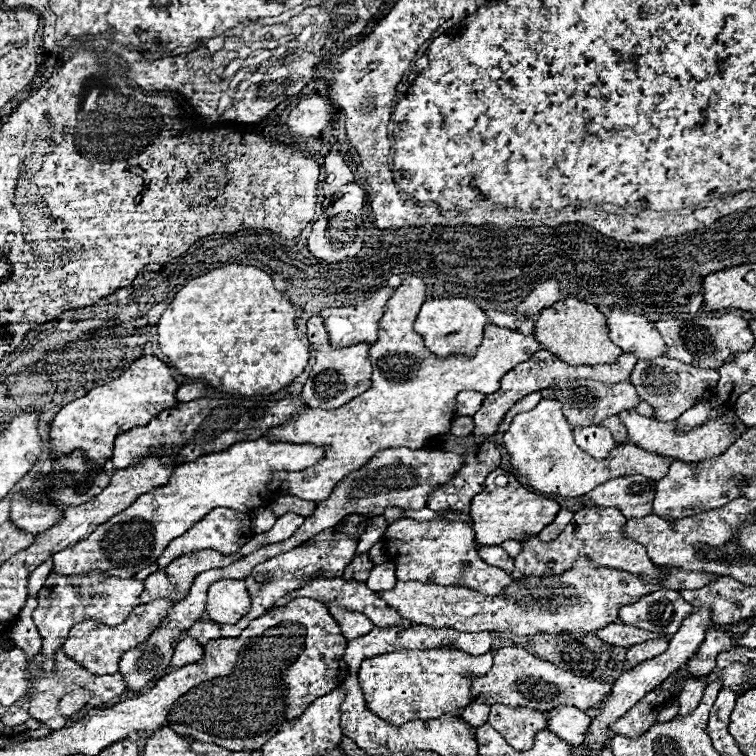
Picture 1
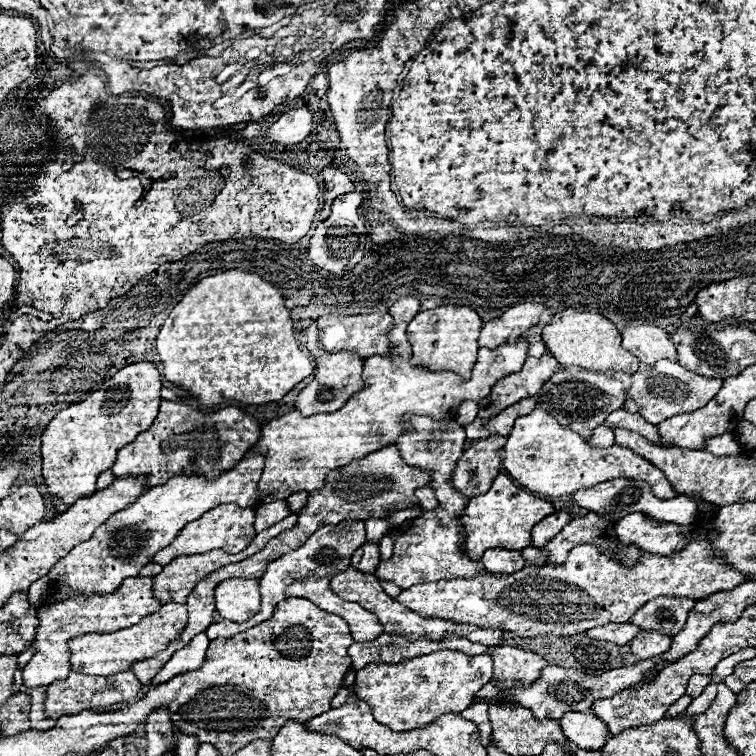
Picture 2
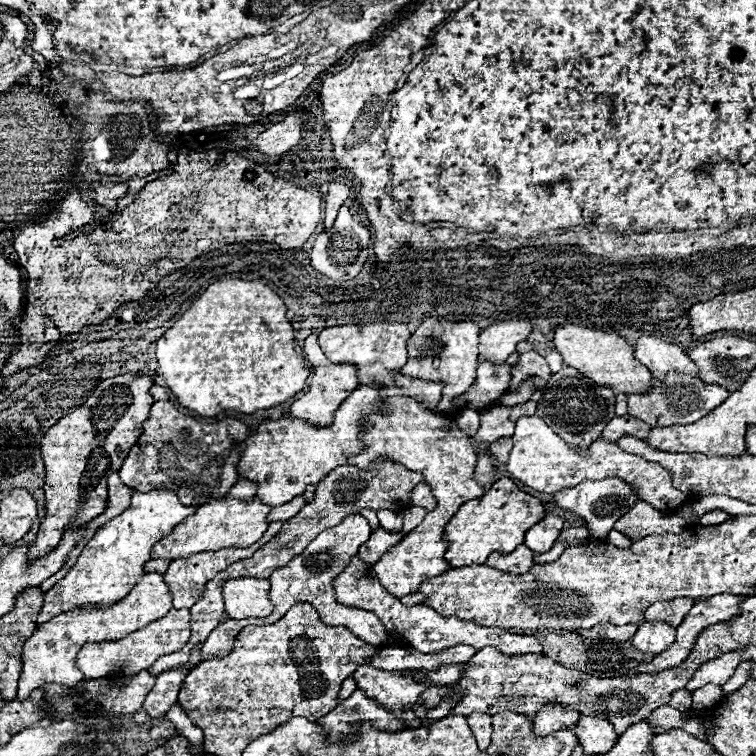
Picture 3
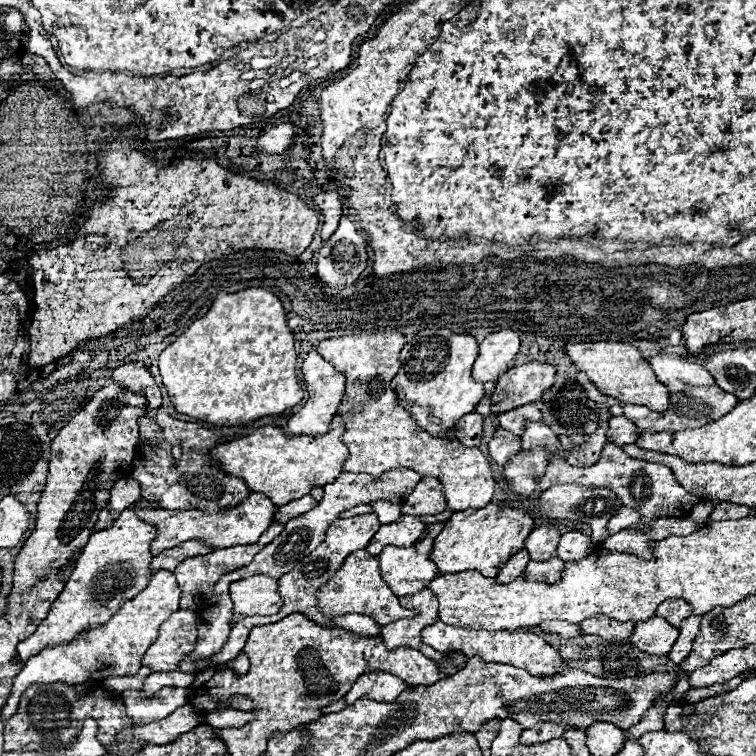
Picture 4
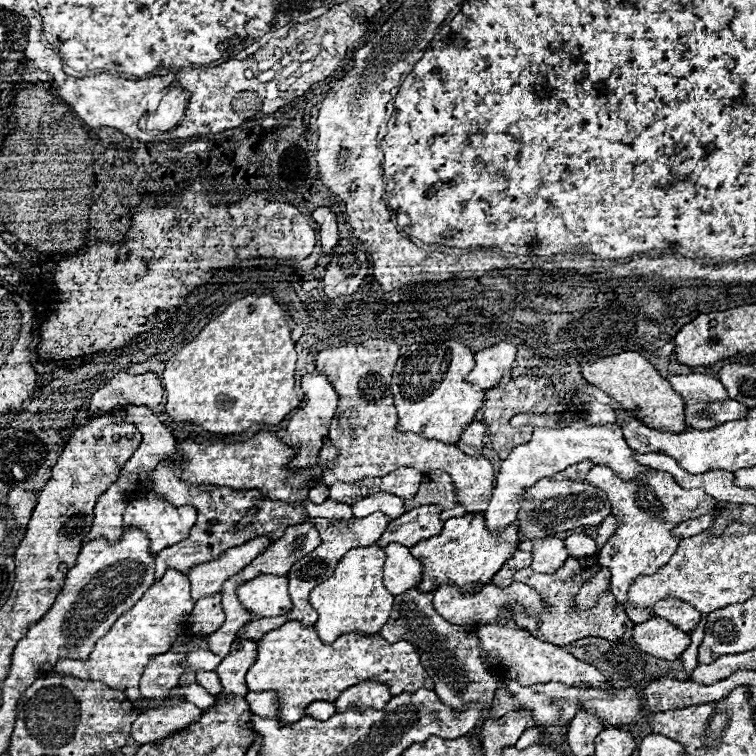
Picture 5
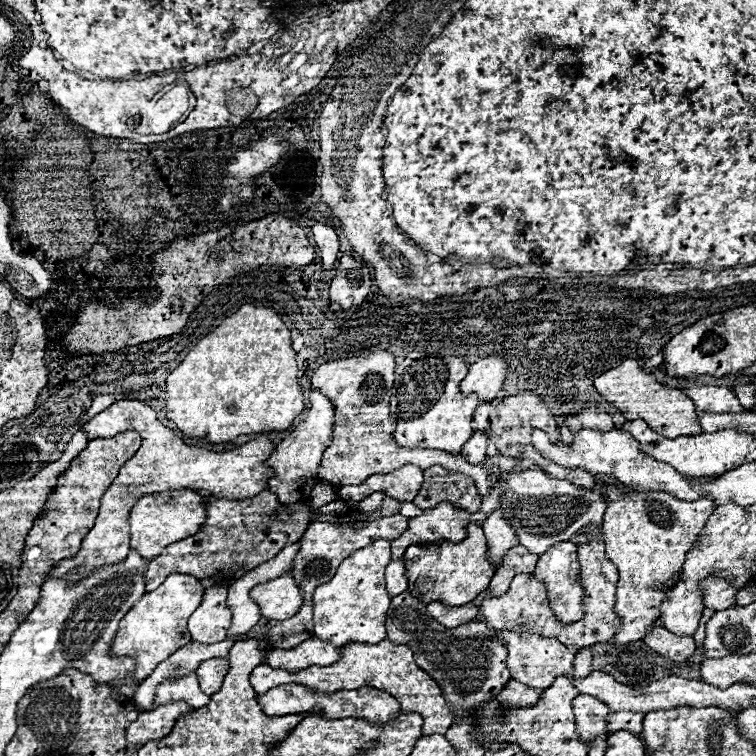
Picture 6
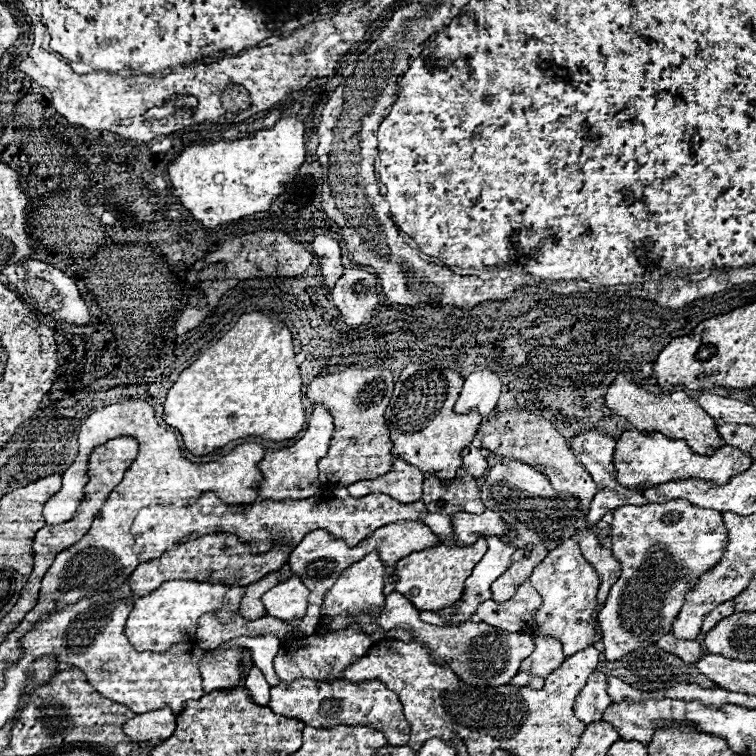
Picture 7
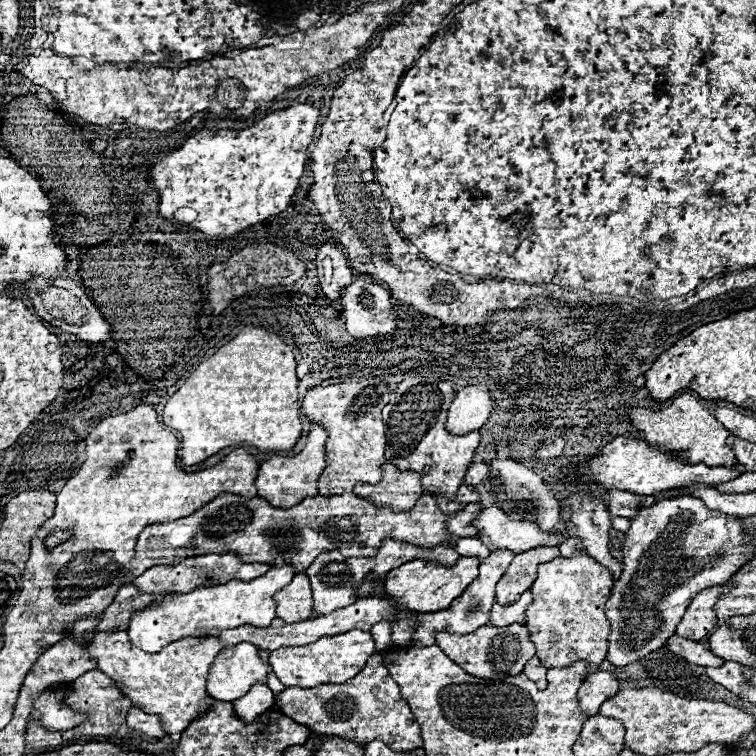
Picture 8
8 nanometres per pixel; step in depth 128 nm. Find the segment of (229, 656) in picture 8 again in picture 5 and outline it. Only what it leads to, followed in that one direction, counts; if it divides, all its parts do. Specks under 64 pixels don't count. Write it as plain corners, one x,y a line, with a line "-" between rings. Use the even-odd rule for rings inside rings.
198,670
198,672
196,672
196,682
198,682
200,686
204,686
210,694
220,694
220,692
222,692
222,684
220,684
220,680
218,680
218,676
216,676
214,670
212,670
212,672

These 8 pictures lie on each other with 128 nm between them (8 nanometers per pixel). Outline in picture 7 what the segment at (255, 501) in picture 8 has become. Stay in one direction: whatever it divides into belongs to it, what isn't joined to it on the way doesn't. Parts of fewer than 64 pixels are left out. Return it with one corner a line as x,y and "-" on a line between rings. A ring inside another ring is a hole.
336,488
334,492
326,490
326,494
316,494
306,500
276,502
276,500
256,498
254,504
238,504
238,506
230,506
218,500
214,494
206,492
198,496
190,506
154,504
140,510
138,516
134,518
132,534
136,538
134,552
140,562
150,562
186,540
194,540
204,534
216,534
216,532
236,534
240,542
250,542
252,552
258,554
270,550
270,546
276,544
278,540
286,544
294,542
292,546
296,546
314,528
324,528
334,538
342,538
348,546
356,546
376,528
398,520
420,520
422,512
426,512
422,500
416,500
412,504
400,504
386,494
368,494
366,498
350,498
346,488

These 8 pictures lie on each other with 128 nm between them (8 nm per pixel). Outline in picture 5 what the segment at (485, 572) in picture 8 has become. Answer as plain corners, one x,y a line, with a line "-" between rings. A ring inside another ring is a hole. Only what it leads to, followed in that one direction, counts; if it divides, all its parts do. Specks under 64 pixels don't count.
618,424
582,426
582,428
574,428
574,426
534,428
532,440
516,446
500,466
500,472
496,476
494,494
490,500
492,504
484,512
486,526
490,530
498,530
498,528
512,524
516,520
518,510
520,510
524,490
534,486
534,482
538,482
538,478
552,478
554,474
558,474
564,468
578,464
582,460
592,460
594,464
610,466
620,478
626,478
626,480
634,478
640,470
646,470
646,466
640,466
632,458
632,450
628,448
628,444
622,436
622,428

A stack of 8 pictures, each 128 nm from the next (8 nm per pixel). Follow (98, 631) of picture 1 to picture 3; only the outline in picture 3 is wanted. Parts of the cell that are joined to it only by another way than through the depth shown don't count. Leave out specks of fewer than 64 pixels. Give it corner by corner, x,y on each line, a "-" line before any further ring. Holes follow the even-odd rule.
172,608
166,616
156,622
150,622
142,630
136,630
120,640
106,640
106,642
86,642
82,650
76,654
76,666
80,666
86,678
120,678
130,676
140,670
148,670
158,656
170,654
180,650
190,638
190,610

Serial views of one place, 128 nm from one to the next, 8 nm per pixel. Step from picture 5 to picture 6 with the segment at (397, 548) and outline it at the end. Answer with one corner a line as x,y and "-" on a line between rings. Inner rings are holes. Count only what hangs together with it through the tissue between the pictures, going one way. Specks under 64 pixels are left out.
404,558
390,560
390,564
386,566
386,590
390,596
398,596
398,594
408,590

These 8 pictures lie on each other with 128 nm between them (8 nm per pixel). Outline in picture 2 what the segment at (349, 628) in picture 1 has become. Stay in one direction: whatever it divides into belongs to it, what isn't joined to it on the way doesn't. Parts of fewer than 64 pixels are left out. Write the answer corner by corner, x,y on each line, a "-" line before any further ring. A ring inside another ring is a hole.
342,520
340,524
330,524
330,526
324,526
322,530
316,530
304,546
300,546
298,550
290,552
290,554
284,554
282,558
274,560
268,564
264,576
260,578
260,596
262,596
262,606
260,606
260,612
254,614
248,622
244,624
236,624
236,622
230,622
230,620
220,620
220,622
214,622
208,630
206,630
206,636
210,640
214,638
232,638
234,634
240,634
242,630
248,630
248,628
254,628
258,622
264,622
272,616
272,610
274,606
284,600
284,598
306,598
310,602
314,602
318,608
330,612
330,614
336,614
340,618
346,620
346,624
350,626
352,630
352,638
354,642
368,642
370,638
378,638
378,634
382,634
382,624
378,622
378,618
364,610
362,606
354,602
346,602
342,598
338,598
332,590
330,590
330,578
338,572
334,570
344,570
348,562
348,558
354,554
354,550
358,550
358,546
362,546
362,542
366,542
366,532
364,532
364,522
362,520

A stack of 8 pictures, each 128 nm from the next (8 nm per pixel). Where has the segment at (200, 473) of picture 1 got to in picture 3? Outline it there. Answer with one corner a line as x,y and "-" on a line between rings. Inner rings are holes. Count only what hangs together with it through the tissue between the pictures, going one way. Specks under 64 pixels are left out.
238,476
238,482
222,498
242,498
242,500
250,500
250,498
254,498
254,494
256,494
254,482
248,480
248,478
244,478
244,476
-
150,490
146,494
134,492
130,506
96,530
68,574
44,594
38,624
84,604
110,606
122,600
132,590
134,582
144,574
142,566
152,558
150,552
156,542
170,534
178,522
194,514
194,510
198,510
198,506
184,506
178,500
176,490

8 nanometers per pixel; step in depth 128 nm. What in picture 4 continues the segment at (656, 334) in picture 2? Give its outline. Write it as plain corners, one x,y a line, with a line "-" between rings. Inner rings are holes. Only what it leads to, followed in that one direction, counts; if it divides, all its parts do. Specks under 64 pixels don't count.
660,352
648,358
650,368
670,392
686,392
694,386
714,386
714,378
702,364
690,362
684,356

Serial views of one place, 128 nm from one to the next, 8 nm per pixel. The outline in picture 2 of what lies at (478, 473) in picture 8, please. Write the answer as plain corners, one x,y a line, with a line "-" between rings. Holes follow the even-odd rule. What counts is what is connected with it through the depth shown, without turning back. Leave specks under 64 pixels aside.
462,400
462,404
458,406
456,422
462,424
462,426
464,426
464,424
470,424
470,422
474,422
476,414
478,414
478,404
476,404
474,400

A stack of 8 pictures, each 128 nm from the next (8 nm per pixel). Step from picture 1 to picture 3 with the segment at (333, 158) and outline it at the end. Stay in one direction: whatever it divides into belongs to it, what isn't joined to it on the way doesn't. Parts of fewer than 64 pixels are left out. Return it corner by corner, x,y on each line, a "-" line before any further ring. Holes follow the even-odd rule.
324,182
320,186
320,192
322,192
322,198
324,198
324,220
322,220
322,228
324,230
330,230
334,220
336,220
336,214
342,206
342,202
350,196
350,188
346,184
340,182

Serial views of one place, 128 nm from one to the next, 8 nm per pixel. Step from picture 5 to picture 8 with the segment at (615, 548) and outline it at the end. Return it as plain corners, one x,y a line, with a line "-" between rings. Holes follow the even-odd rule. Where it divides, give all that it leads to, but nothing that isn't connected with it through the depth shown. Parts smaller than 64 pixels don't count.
680,496
640,508
624,532
624,572
604,608
612,624
606,660
626,666
662,648
692,598
704,588
724,584
738,566
752,558
746,544
748,538
742,536
738,518
710,510
698,498

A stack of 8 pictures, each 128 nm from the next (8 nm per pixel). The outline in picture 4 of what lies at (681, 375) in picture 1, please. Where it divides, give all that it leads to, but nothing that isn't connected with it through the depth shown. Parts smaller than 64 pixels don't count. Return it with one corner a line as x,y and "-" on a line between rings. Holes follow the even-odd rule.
698,386
690,392
678,392
670,394
670,404
668,410
664,412
654,412
648,406
638,406
638,404
624,404
624,416
630,418
640,430
690,430
690,426
704,426
706,422
712,422
714,418
720,418
726,414
738,398
734,394
728,394
720,390
718,386

